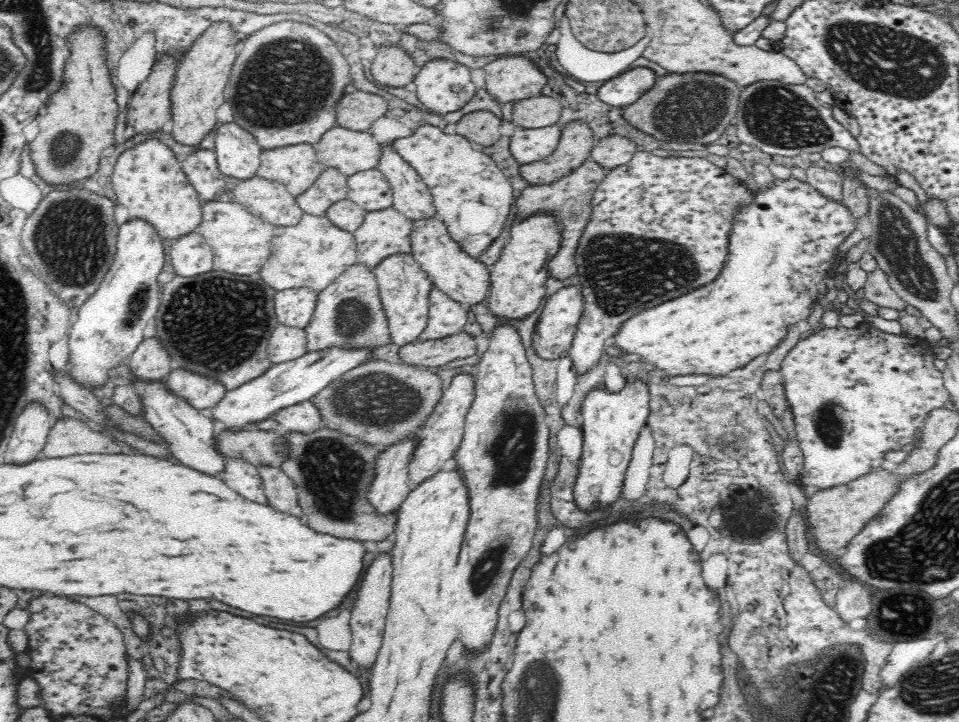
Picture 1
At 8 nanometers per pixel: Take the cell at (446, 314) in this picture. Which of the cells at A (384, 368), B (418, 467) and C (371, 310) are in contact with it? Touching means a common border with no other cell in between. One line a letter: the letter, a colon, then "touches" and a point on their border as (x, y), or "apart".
A: apart
B: apart
C: apart

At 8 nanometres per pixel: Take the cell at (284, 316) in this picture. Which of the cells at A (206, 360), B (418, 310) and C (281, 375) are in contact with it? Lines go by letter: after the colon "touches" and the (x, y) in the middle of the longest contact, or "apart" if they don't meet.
A: touches (274, 308)
B: apart
C: apart

